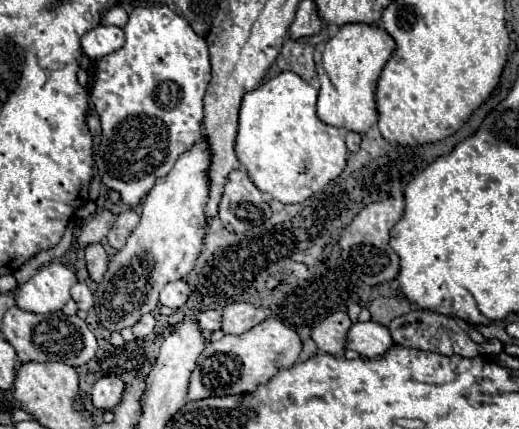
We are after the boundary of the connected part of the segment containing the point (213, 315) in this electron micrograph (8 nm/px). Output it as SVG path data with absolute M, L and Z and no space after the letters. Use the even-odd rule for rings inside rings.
M206 310L198 316L198 326L200 330L204 332L214 332L214 330L220 330L220 312L218 310Z

